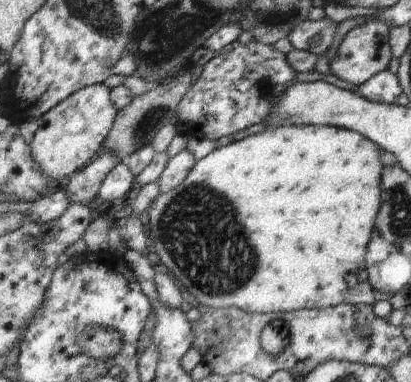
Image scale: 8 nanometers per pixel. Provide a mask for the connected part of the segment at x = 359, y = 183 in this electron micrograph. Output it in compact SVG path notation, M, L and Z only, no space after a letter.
M305 124L265 130L213 150L206 157L195 162L183 183L174 190L159 194L144 219L147 236L153 240L152 247L159 255L161 263L165 264L165 267L181 281L185 289L199 303L209 308L233 306L250 314L268 314L321 309L344 303L373 306L376 303L373 298L376 290L369 283L365 254L376 215L381 207L382 169L380 147L356 131L337 126L306 126Z

